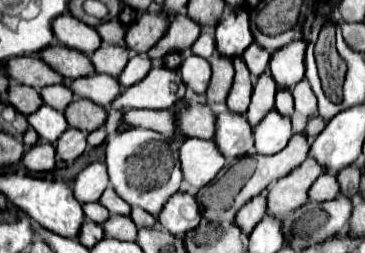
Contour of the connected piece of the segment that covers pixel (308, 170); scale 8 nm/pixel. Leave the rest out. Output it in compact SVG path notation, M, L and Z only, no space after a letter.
M308 157L300 167L288 173L284 179L278 179L274 187L268 189L268 197L266 197L268 215L282 219L286 213L304 205L308 201L306 191L310 189L310 185L316 181L320 173L322 167L312 157Z

